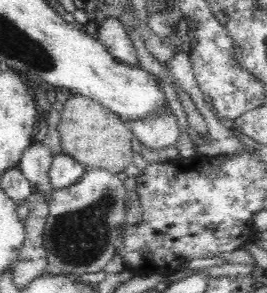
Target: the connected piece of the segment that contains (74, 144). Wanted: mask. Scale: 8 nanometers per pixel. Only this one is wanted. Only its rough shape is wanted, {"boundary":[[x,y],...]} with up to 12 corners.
{"boundary":[[72,96],[57,130],[64,154],[116,175],[133,132],[117,114]]}

